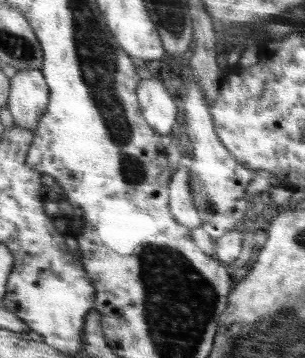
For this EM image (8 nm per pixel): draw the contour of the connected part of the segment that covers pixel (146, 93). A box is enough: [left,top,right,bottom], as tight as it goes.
[136,79,179,136]

